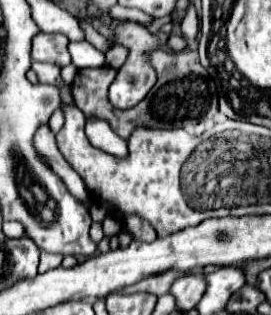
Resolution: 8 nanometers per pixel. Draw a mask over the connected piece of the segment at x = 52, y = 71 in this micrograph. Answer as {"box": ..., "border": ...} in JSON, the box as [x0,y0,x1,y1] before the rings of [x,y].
{"box":[31,63,61,85],"border":[[[33,63],[31,69],[37,73],[37,77],[39,77],[41,83],[55,83],[55,85],[61,83],[59,67],[55,67],[55,65],[49,65],[49,63]]]}

